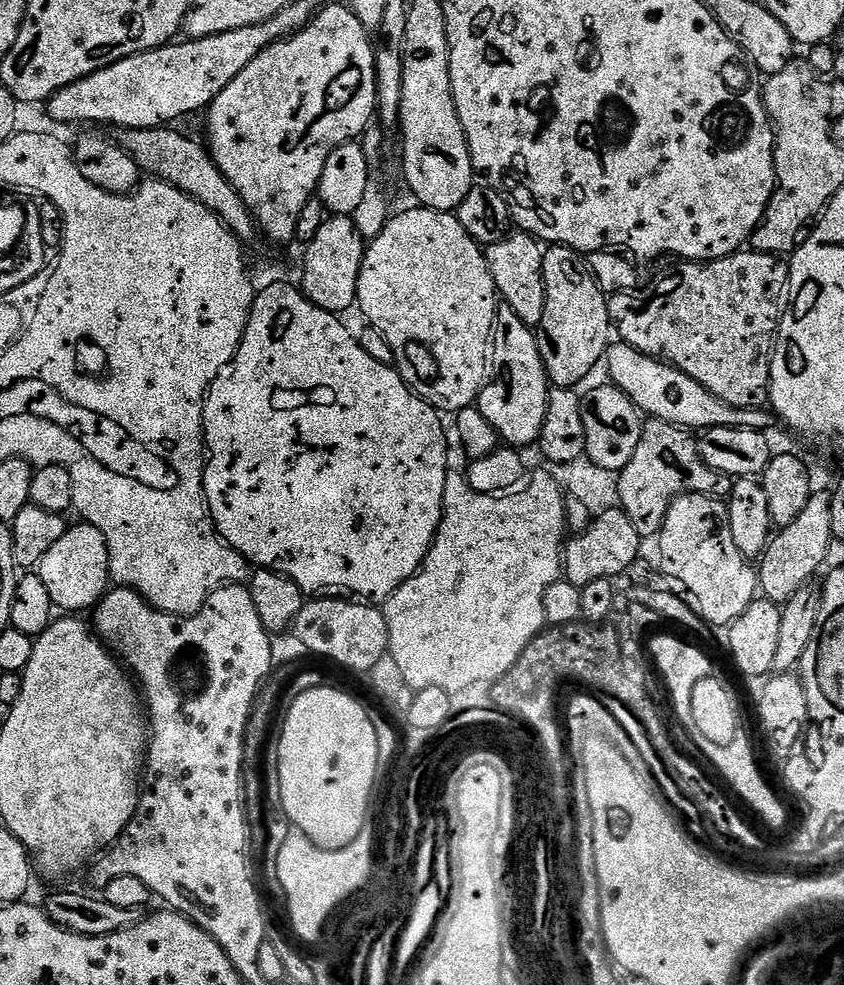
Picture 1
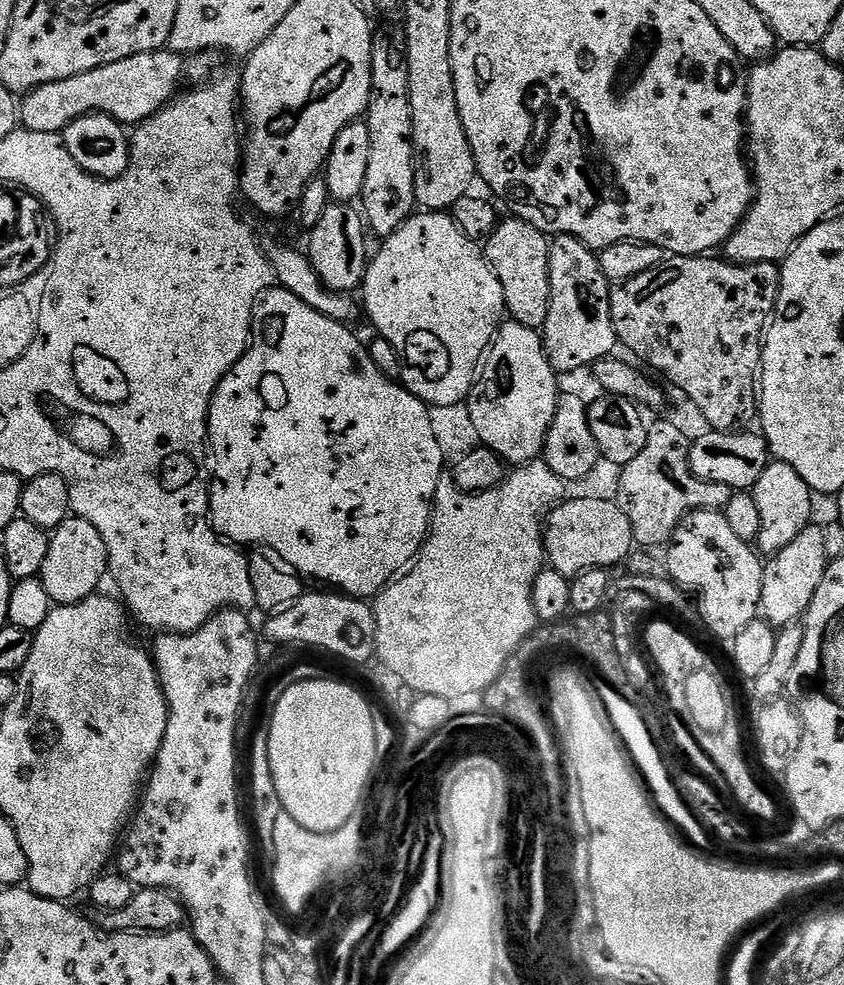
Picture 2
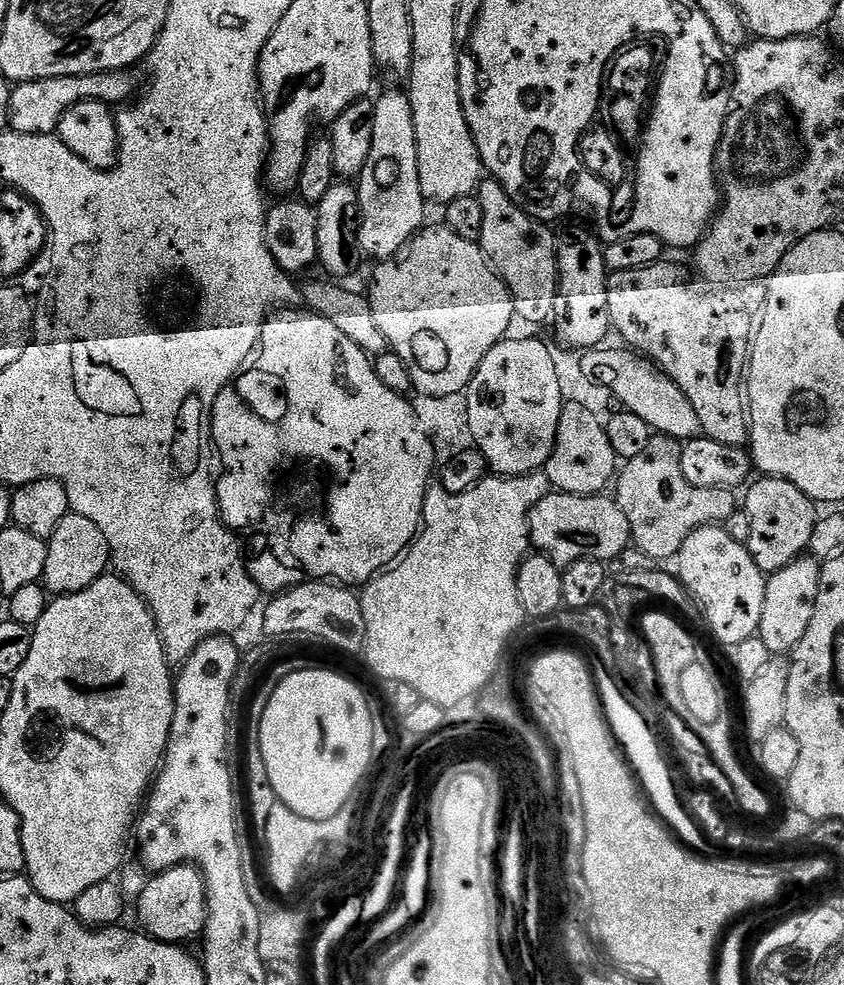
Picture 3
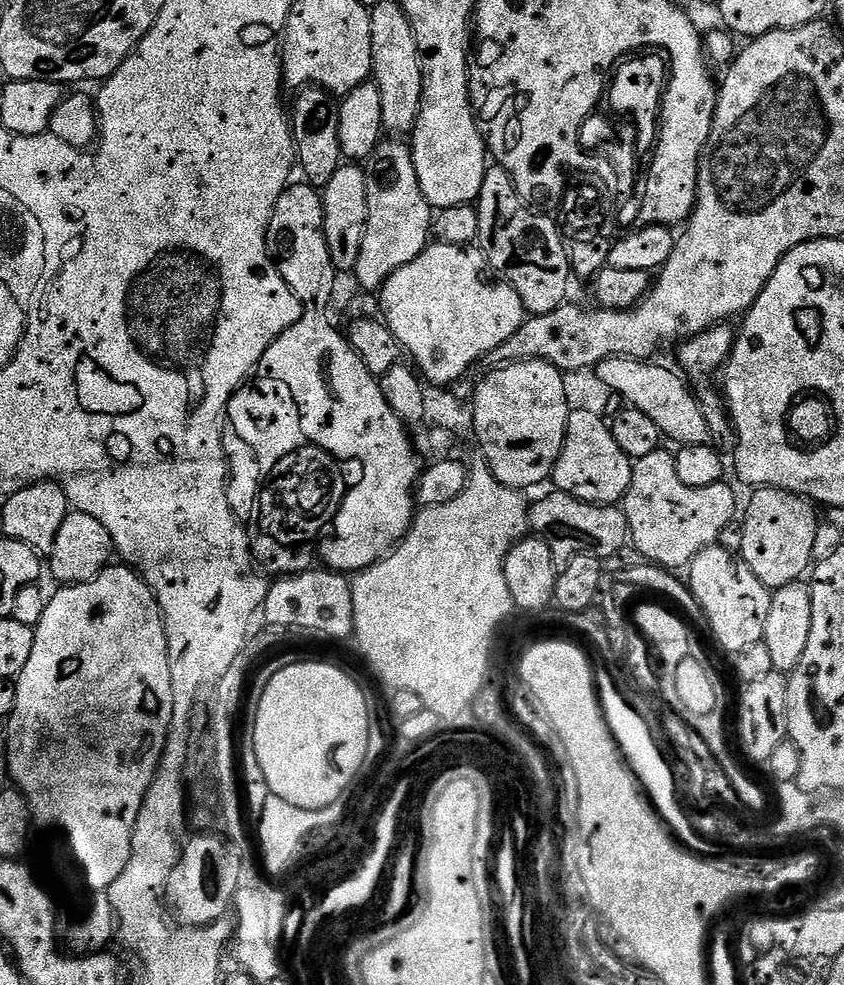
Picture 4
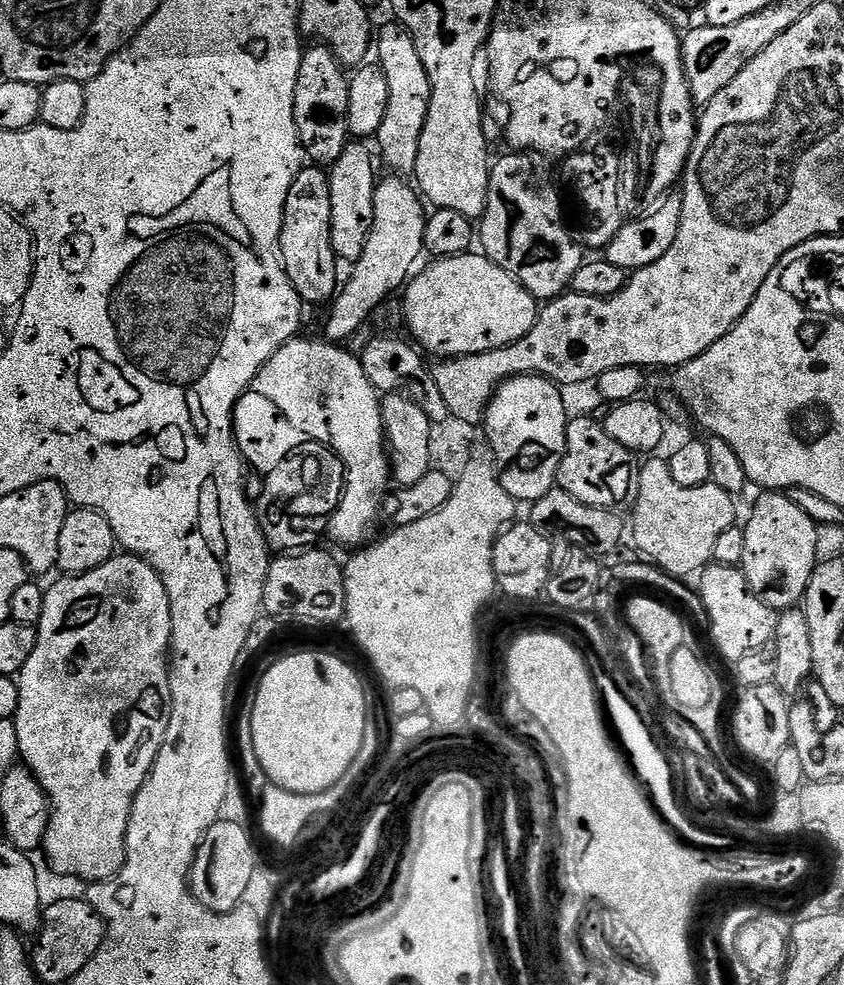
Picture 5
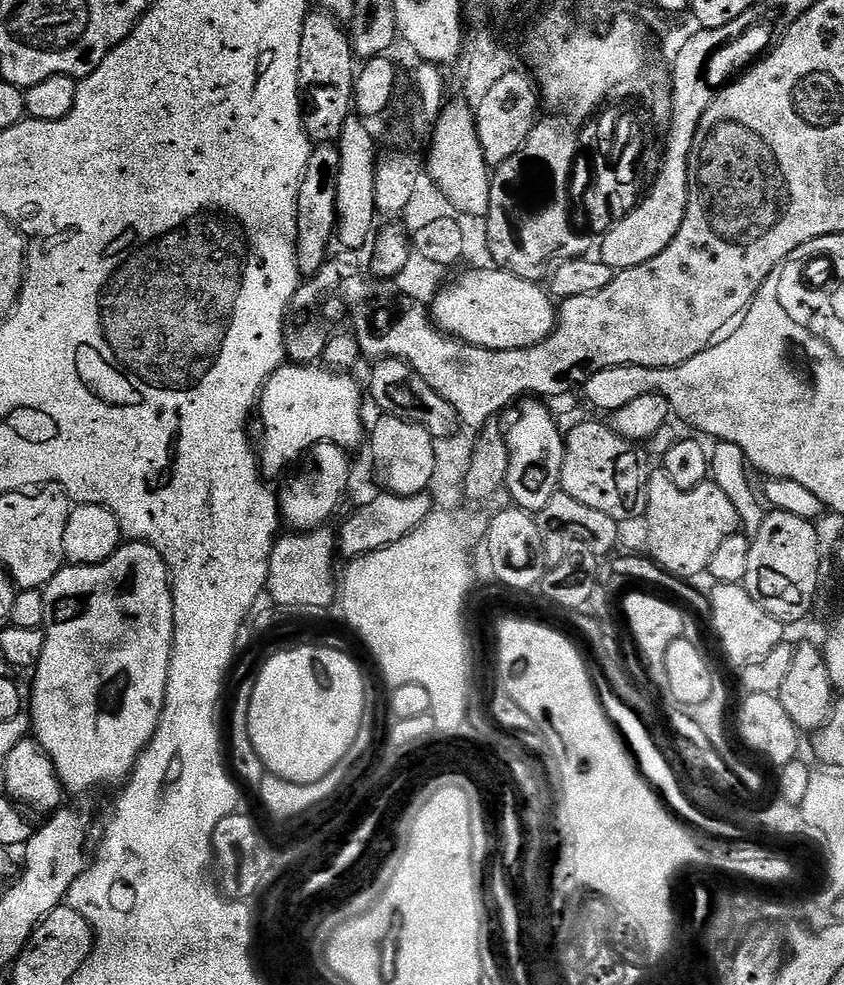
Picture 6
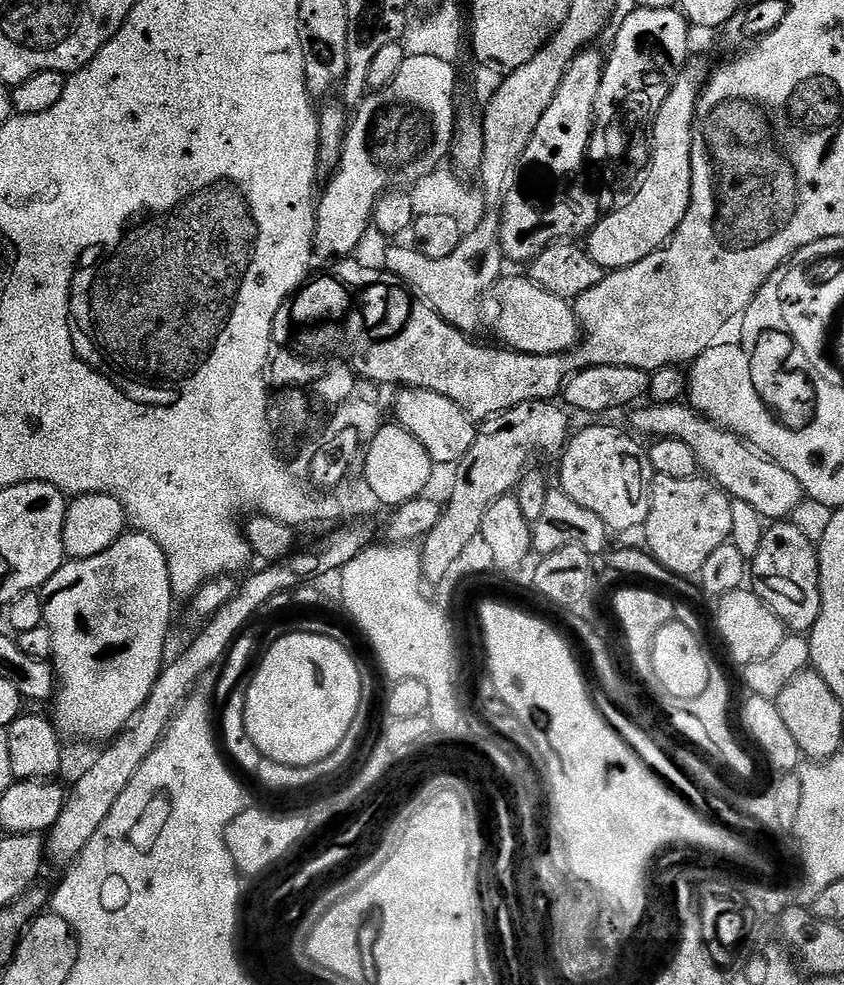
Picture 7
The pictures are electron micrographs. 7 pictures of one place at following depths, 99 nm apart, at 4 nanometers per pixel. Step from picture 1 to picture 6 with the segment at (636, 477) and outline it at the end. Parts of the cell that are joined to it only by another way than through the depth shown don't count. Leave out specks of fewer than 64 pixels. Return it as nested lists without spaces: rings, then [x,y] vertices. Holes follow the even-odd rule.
[[[662,470],[647,477],[643,516],[648,527],[647,555],[673,578],[703,577],[714,550],[718,550],[718,545],[740,528],[738,510],[734,510],[730,498],[726,498],[717,484],[705,482],[697,488],[678,490]]]

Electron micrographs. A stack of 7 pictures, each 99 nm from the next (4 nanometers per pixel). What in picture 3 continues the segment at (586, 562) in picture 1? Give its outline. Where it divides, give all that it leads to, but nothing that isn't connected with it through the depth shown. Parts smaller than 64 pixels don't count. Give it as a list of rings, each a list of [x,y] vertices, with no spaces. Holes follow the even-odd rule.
[[[549,491],[528,519],[530,544],[539,555],[550,558],[560,569],[579,560],[615,561],[632,544],[630,522],[611,495],[579,496],[569,492]]]

